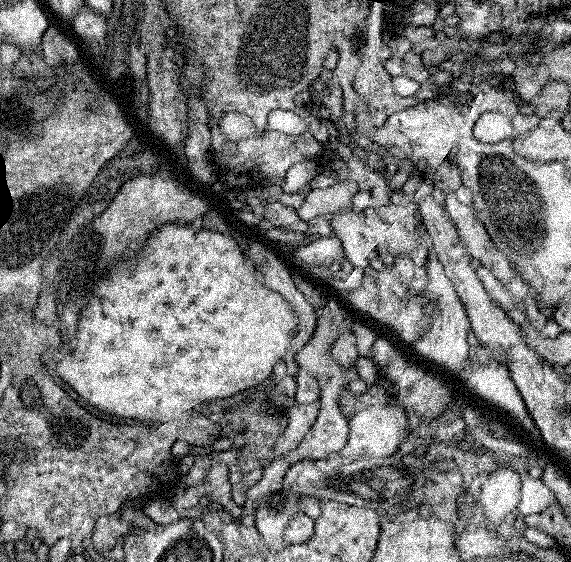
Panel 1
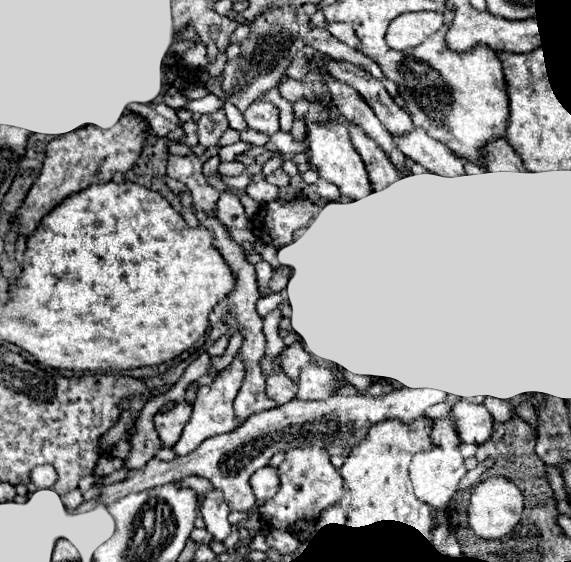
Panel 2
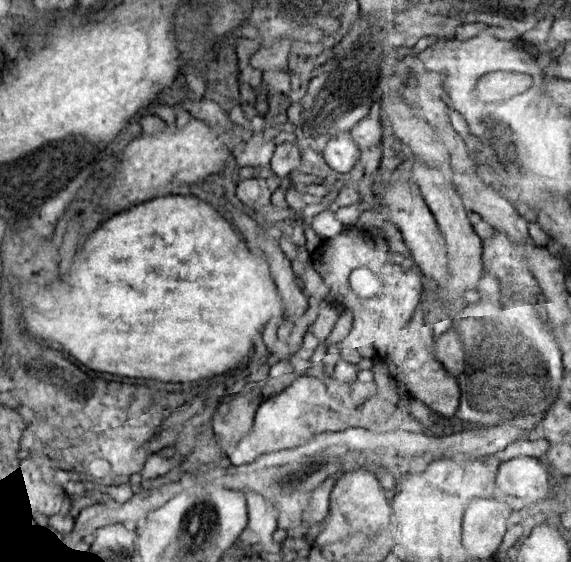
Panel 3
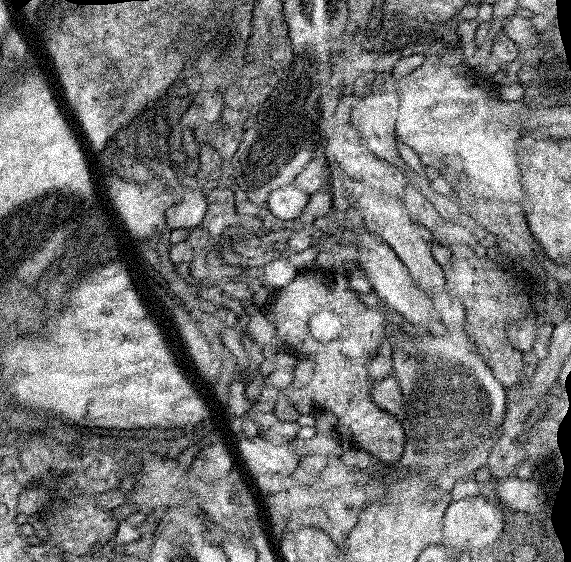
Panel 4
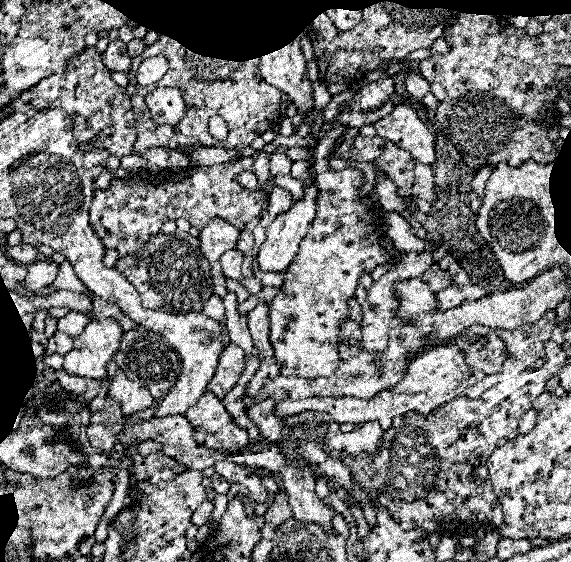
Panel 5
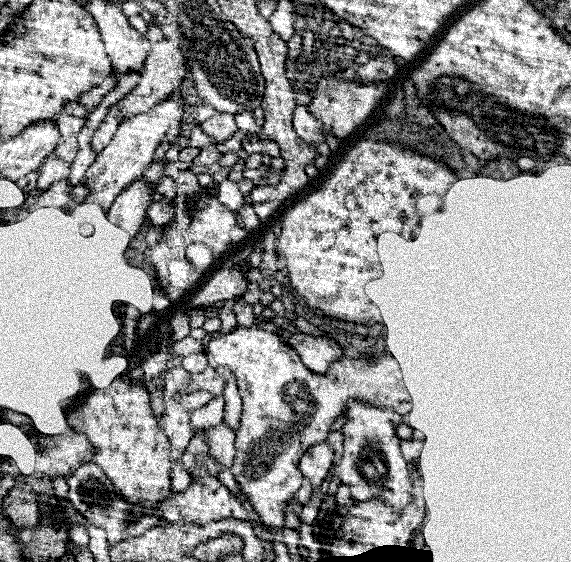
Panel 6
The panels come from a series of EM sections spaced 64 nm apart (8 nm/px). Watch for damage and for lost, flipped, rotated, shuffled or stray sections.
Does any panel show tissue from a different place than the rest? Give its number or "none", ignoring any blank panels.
5

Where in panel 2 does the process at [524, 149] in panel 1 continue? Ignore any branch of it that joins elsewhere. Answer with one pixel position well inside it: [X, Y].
[471, 28]

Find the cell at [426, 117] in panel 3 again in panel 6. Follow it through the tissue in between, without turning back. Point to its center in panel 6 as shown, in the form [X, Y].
[125, 48]

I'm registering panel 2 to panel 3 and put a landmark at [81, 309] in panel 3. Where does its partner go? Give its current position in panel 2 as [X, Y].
[31, 308]

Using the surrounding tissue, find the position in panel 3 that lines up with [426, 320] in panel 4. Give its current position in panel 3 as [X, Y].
[459, 289]

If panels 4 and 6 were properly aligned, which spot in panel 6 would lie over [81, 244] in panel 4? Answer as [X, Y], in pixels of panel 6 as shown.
[437, 135]

